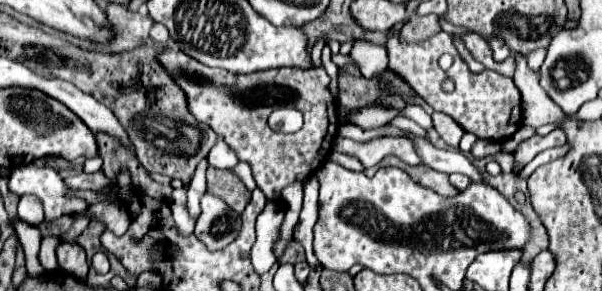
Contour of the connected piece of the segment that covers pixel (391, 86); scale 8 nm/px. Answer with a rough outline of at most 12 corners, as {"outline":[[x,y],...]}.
{"outline":[[339,71],[339,103],[365,107],[381,99],[403,109],[409,85],[387,71],[381,79],[355,79]]}

